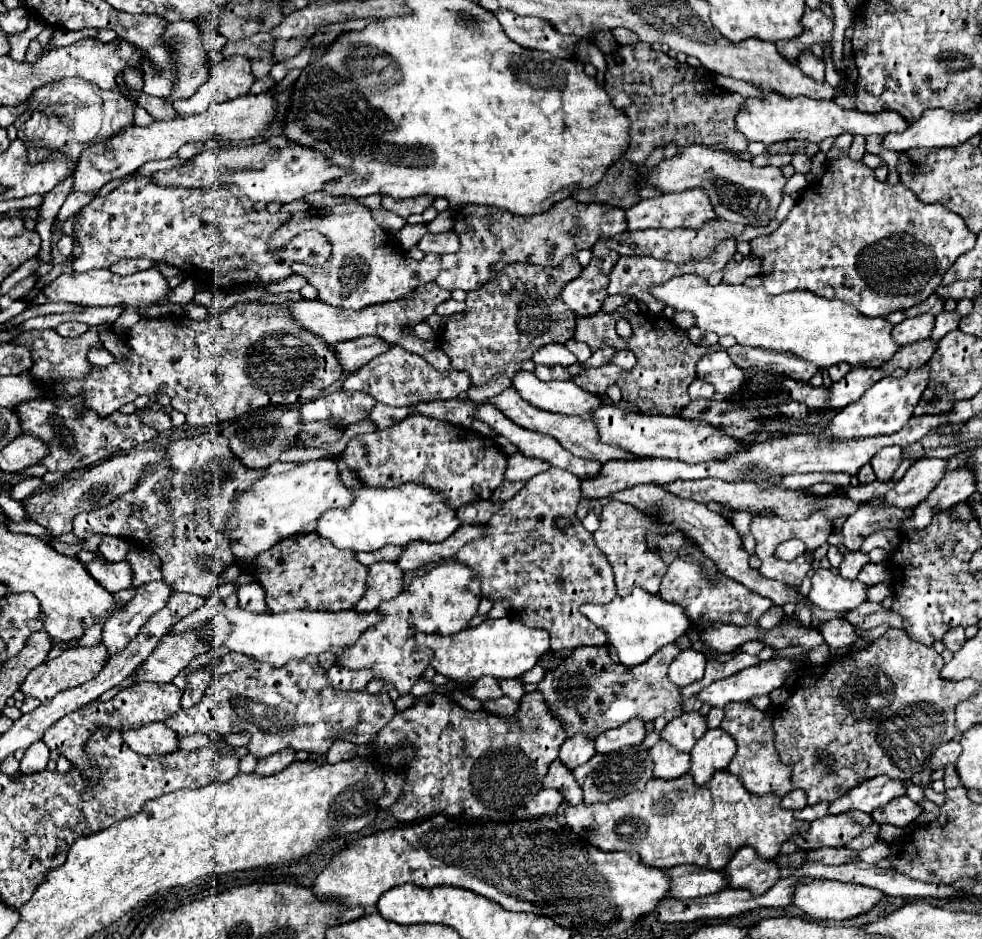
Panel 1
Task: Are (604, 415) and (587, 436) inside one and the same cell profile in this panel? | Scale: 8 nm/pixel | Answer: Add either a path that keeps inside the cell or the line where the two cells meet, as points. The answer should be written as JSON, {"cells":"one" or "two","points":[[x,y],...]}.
{"cells":"two","points":[[590,417],[593,417],[594,423],[597,423],[598,437],[601,439],[601,442],[616,444],[618,447],[628,451],[629,456]]}

